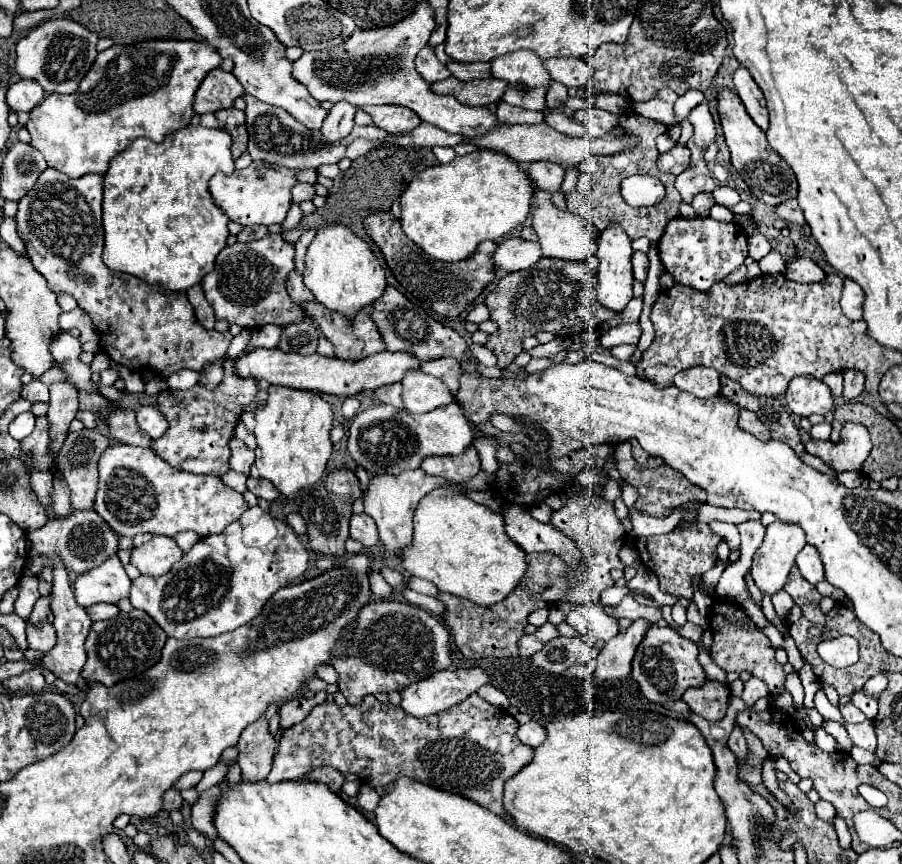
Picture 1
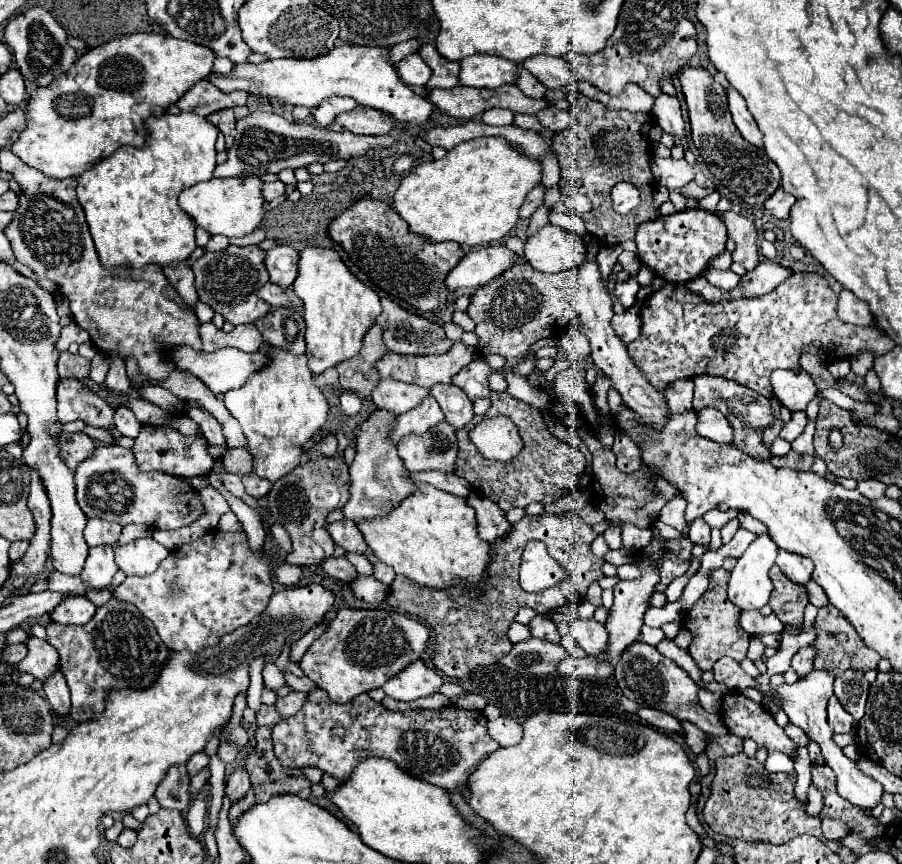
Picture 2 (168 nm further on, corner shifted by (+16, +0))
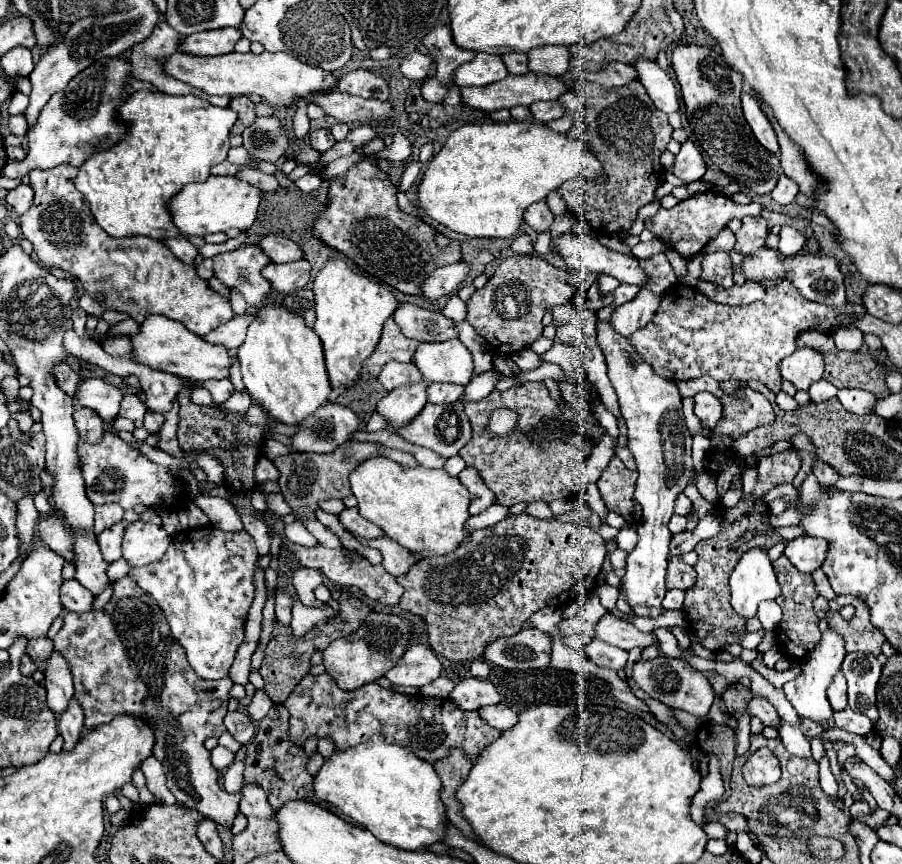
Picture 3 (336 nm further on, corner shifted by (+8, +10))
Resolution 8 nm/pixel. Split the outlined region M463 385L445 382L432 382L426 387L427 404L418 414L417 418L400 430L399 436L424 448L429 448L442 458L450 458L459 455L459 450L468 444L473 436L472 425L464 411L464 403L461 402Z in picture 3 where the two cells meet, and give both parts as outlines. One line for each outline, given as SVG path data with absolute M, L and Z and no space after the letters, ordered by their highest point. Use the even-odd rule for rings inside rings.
M432 382L426 387L427 403L431 405L448 405L461 399L463 385L445 382Z
M461 399L448 405L431 405L427 403L418 414L417 418L400 430L399 436L424 448L429 448L442 458L450 458L459 455L459 450L468 444L473 436L472 425L464 411L464 403Z

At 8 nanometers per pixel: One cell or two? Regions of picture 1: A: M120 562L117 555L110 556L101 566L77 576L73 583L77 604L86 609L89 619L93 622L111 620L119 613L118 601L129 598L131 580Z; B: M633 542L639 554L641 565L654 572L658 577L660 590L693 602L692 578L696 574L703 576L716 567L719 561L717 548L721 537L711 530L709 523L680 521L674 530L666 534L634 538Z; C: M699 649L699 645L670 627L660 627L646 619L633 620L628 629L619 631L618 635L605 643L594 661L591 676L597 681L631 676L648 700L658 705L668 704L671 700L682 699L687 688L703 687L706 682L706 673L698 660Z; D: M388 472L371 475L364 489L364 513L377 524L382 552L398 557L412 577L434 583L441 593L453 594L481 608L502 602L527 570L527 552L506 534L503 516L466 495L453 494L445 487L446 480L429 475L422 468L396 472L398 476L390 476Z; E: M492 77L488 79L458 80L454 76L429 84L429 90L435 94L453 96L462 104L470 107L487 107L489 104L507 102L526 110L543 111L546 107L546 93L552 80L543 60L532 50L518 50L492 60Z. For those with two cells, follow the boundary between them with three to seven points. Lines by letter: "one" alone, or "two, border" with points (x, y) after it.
A: two, border (117, 604), (98, 602), (84, 608)
B: one
C: two, border (651, 624), (633, 653), (631, 675)
D: two, border (444, 487), (432, 489), (419, 500), (412, 515), (411, 543), (399, 559)
E: two, border (492, 77), (502, 79), (506, 83), (505, 90), (500, 97), (501, 100)

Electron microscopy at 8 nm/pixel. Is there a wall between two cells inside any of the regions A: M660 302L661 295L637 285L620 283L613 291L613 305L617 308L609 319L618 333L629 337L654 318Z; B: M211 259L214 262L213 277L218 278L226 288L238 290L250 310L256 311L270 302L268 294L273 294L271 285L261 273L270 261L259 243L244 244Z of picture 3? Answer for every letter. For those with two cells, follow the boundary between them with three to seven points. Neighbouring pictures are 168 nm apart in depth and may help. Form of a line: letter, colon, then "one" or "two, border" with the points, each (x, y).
A: two, border (641, 287), (632, 299), (616, 306)
B: one

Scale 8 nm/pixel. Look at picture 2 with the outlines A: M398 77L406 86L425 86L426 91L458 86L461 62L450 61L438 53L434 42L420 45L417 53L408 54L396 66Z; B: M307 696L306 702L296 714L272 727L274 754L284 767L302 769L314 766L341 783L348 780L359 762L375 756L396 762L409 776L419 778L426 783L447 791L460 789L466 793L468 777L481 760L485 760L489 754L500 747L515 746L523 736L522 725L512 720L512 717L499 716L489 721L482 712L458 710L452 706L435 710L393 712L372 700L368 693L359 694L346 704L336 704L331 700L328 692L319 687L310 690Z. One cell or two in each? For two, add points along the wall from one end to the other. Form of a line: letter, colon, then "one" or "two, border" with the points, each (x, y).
A: two, border (416, 53), (430, 69), (430, 77), (426, 85)
B: two, border (488, 720), (486, 722), (487, 732), (500, 746)

